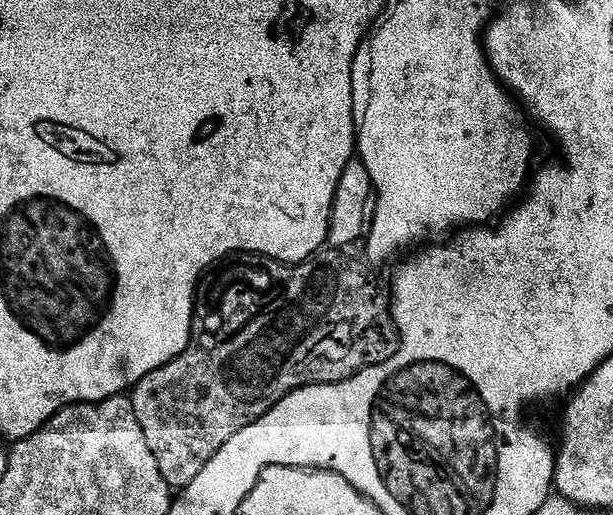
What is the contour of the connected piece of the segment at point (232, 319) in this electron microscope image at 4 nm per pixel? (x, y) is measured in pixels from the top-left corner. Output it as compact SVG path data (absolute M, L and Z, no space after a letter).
M321 251L309 261L302 261L299 265L291 267L279 261L264 259L259 262L260 269L256 269L257 258L248 255L241 260L244 261L241 265L225 264L223 266L225 269L221 273L208 271L201 277L198 286L199 296L194 302L192 340L170 363L150 371L150 375L143 377L130 393L134 415L138 415L142 435L146 435L146 443L150 446L154 459L158 459L158 471L162 471L162 479L166 479L169 489L179 491L194 483L194 479L202 475L202 467L206 467L206 463L210 463L210 459L214 459L214 455L218 455L218 451L222 451L222 447L226 447L226 443L230 443L230 439L234 439L238 431L250 427L250 423L269 413L278 402L286 399L286 395L311 385L336 385L339 381L345 381L347 377L361 373L364 369L386 363L386 359L396 354L400 346L400 332L397 331L392 318L389 298L385 290L384 293L380 290L379 283L368 274L369 266L363 260L355 261L354 258L347 257L348 255L344 251Z

